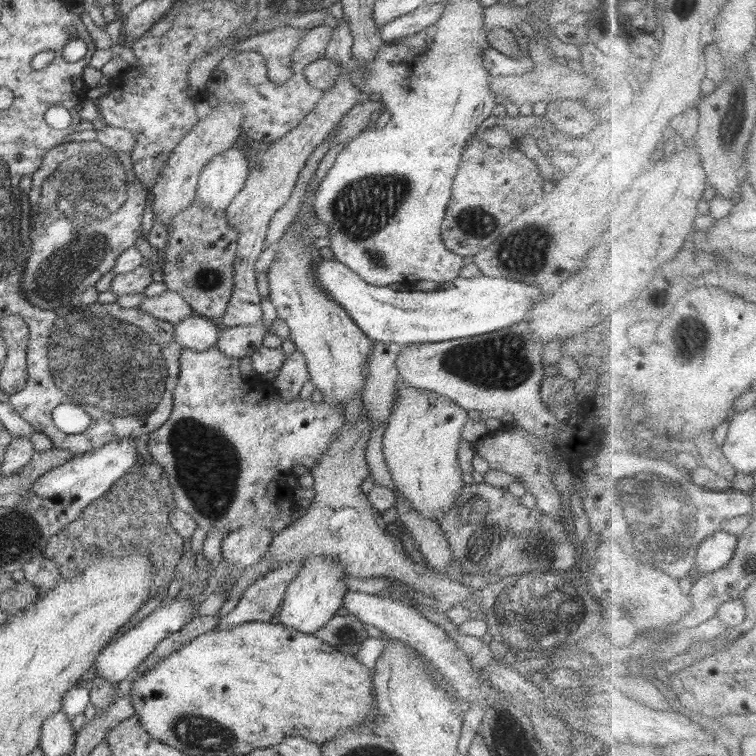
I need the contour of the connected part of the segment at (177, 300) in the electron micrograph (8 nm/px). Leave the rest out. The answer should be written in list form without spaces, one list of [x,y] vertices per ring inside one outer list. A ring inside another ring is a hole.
[[[170,289],[155,297],[146,296],[138,307],[146,314],[158,320],[170,322],[174,326],[188,318],[190,314],[194,314],[182,295]]]

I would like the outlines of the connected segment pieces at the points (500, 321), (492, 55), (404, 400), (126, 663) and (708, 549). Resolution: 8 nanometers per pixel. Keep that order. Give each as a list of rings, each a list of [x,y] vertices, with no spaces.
[[[320,259],[315,263],[313,272],[317,285],[348,313],[356,327],[368,338],[404,347],[496,332],[529,318],[532,306],[547,296],[537,286],[526,282],[484,275],[459,276],[428,292],[392,290],[368,284],[355,270],[336,259]]]
[[[486,48],[486,52],[482,54],[484,61],[484,69],[489,72],[492,78],[498,76],[518,76],[526,74],[532,70],[532,61],[527,55],[524,55],[522,60],[512,58],[511,53],[499,48]]]
[[[406,381],[397,383],[397,398],[391,408],[390,416],[383,429],[383,457],[391,471],[399,493],[423,517],[437,522],[453,506],[459,490],[465,485],[462,481],[462,469],[458,463],[458,444],[462,440],[461,432],[469,419],[467,410],[449,398],[429,391],[410,386]]]
[[[174,598],[166,602],[164,606],[154,610],[147,618],[138,622],[124,635],[102,648],[89,675],[93,675],[93,672],[95,672],[98,678],[102,678],[106,682],[112,682],[112,684],[114,682],[119,684],[144,662],[144,659],[155,649],[159,642],[162,642],[164,638],[168,638],[174,632],[178,632],[188,622],[188,619],[192,619],[192,615],[193,618],[197,616],[193,612],[194,606],[195,603],[192,598],[180,598],[180,600]]]
[[[723,530],[709,537],[699,549],[696,578],[708,576],[731,565],[738,552],[739,538],[738,535]]]

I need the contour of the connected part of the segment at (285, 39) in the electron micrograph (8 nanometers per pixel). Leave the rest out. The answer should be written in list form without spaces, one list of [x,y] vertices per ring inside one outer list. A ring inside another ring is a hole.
[[[283,24],[275,29],[245,37],[234,51],[256,51],[269,67],[271,82],[286,85],[292,77],[292,52],[300,45],[309,29],[294,28]]]

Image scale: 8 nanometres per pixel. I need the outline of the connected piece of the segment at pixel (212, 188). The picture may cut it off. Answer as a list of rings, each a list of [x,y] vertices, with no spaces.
[[[234,146],[217,154],[200,173],[198,194],[211,210],[225,210],[244,189],[251,173],[244,147]]]

